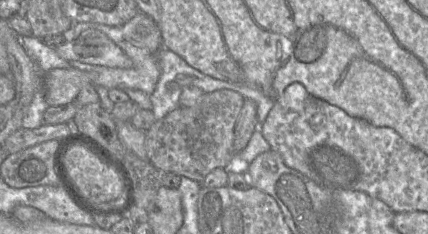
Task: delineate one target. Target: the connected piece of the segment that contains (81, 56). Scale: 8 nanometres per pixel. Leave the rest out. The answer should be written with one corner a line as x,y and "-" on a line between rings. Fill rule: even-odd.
96,29
83,31
72,41
64,42
55,48
56,53
66,61
109,68
128,69
132,60
103,32

